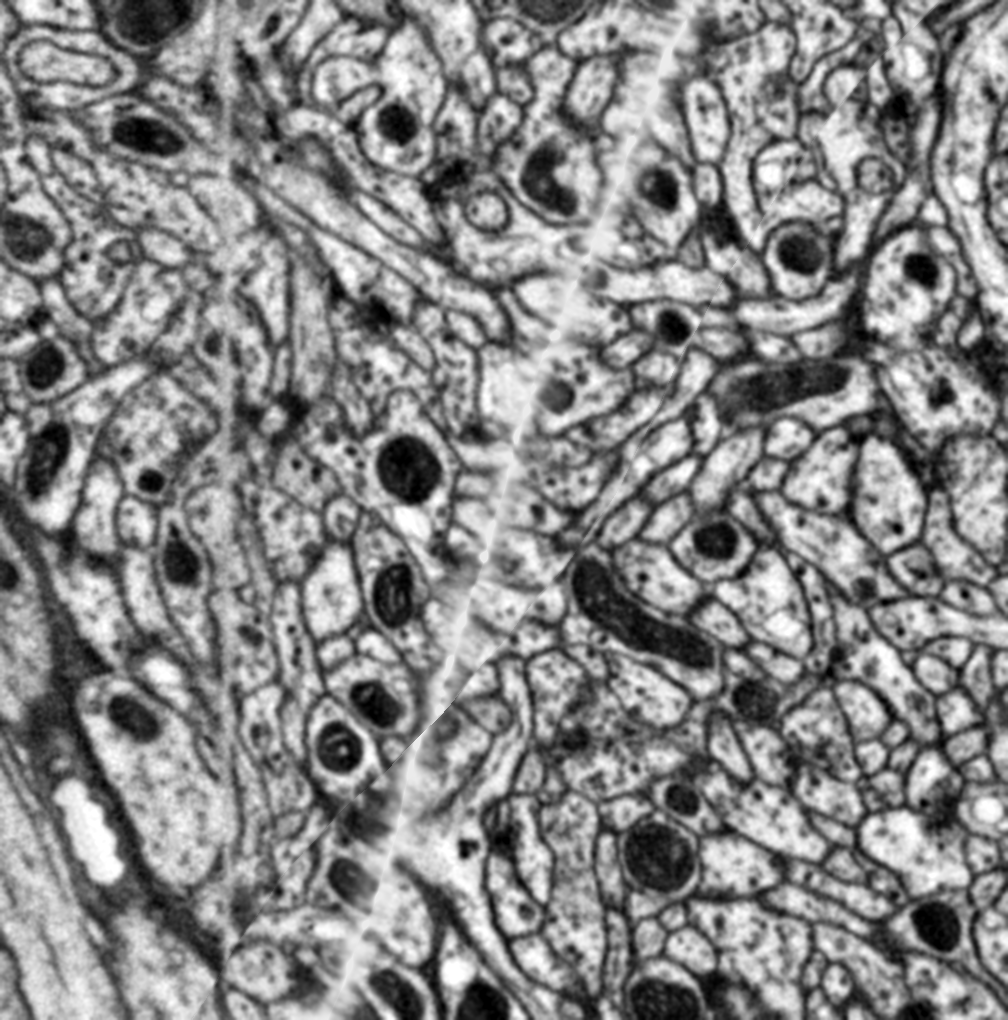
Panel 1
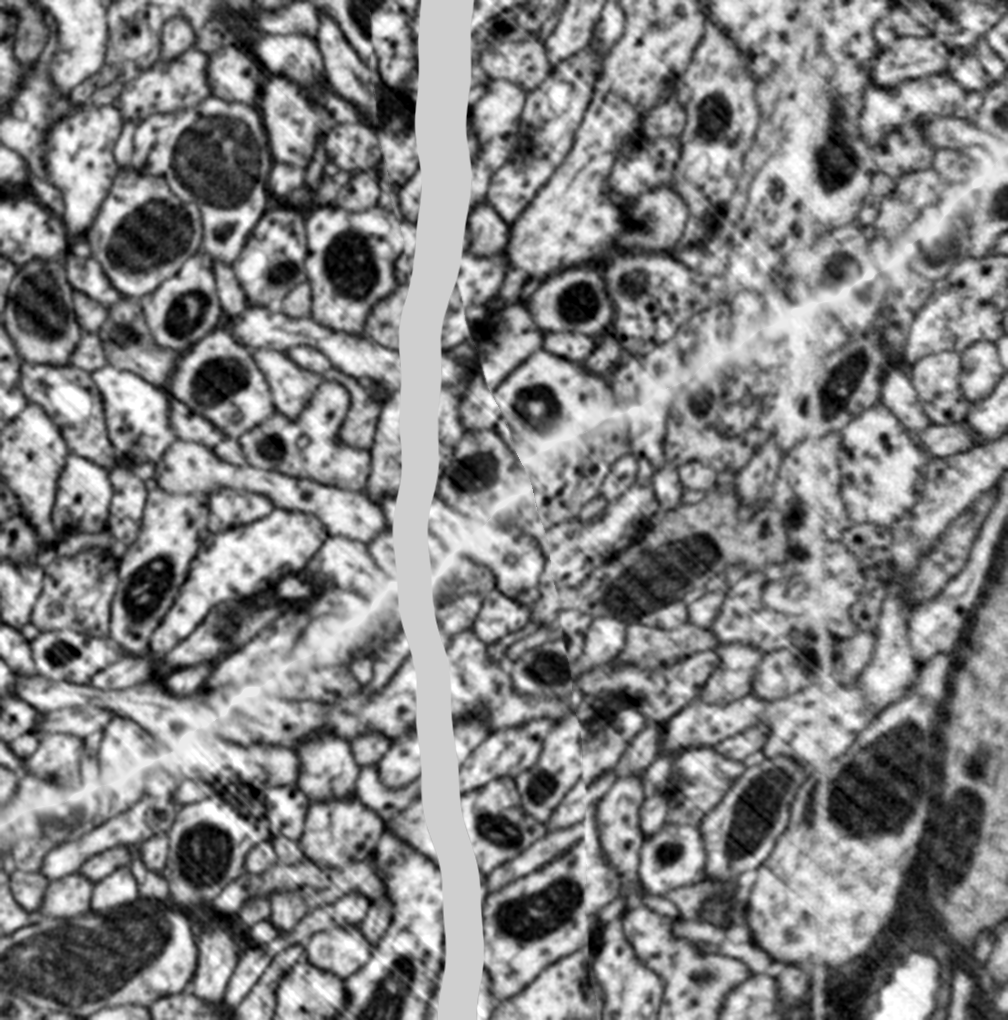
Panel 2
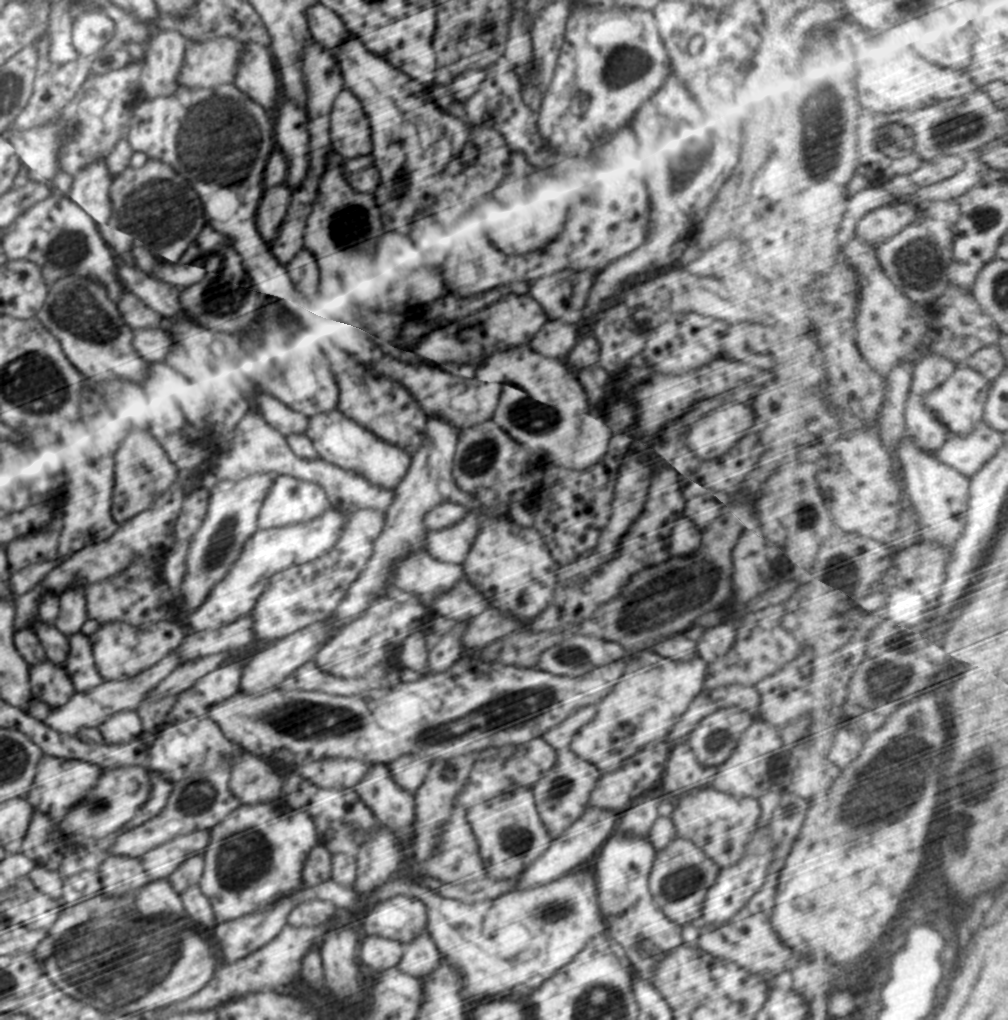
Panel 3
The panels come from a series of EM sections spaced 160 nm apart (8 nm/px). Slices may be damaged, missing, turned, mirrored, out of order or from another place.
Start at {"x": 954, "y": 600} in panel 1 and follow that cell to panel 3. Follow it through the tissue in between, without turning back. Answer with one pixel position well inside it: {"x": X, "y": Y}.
{"x": 42, "y": 547}

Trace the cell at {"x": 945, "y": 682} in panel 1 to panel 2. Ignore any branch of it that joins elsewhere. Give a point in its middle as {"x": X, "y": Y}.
{"x": 18, "y": 587}

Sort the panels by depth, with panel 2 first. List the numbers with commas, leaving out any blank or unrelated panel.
2, 3, 1

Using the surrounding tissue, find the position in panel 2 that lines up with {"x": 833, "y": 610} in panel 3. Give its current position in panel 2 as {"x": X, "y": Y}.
{"x": 837, "y": 588}

